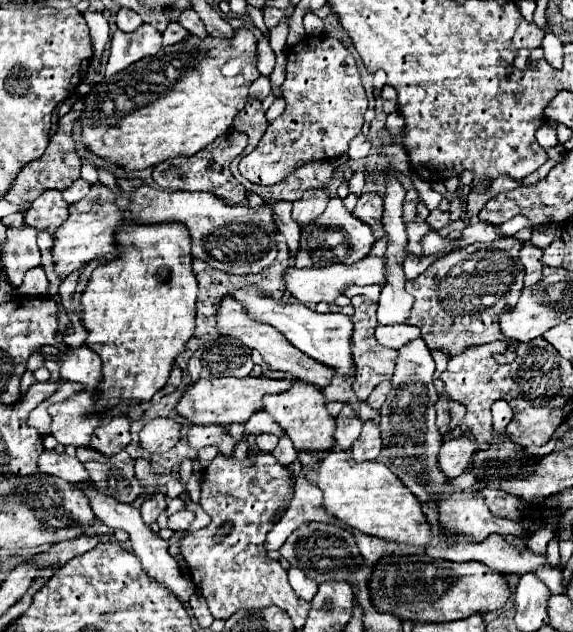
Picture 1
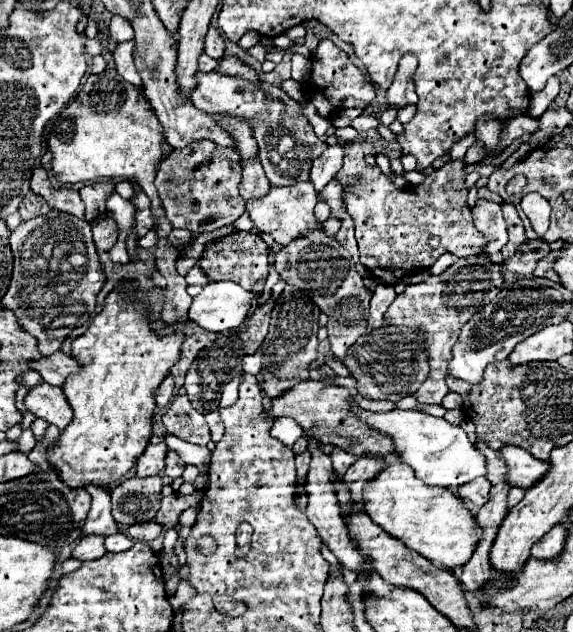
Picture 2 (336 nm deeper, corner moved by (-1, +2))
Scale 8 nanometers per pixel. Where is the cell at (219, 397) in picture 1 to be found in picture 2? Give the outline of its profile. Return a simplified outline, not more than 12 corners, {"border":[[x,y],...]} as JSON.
{"border":[[304,380],[272,398],[272,420],[356,456],[394,454],[342,386]]}

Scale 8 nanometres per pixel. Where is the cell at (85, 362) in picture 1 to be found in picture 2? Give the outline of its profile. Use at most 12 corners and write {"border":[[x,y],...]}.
{"border":[[58,350],[52,356],[32,360],[30,368],[44,382],[62,386],[76,374],[78,362]]}

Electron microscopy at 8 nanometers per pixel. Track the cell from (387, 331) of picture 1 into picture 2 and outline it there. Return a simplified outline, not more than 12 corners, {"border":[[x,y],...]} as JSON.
{"border":[[378,284],[370,301],[368,328],[378,330],[394,286]]}

